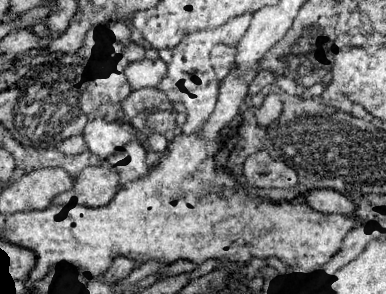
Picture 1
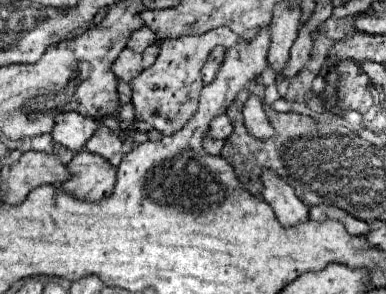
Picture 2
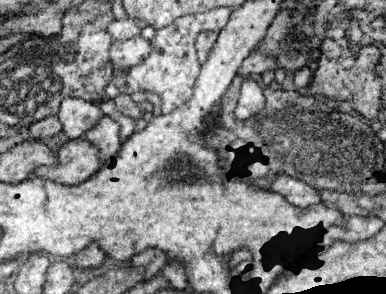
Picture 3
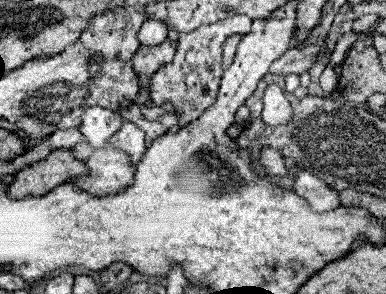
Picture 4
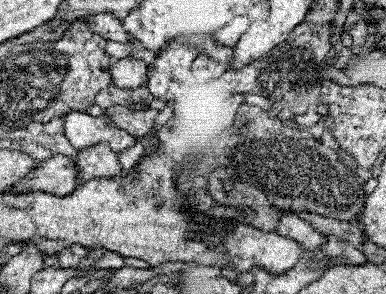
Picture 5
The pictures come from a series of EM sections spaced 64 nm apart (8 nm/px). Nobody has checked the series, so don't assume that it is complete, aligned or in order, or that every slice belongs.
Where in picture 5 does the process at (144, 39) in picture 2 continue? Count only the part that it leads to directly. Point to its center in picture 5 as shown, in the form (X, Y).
(116, 51)

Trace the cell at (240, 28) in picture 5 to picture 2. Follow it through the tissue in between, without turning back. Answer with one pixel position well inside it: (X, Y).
(167, 95)

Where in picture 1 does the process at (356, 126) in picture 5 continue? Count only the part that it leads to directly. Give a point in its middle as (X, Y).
(380, 82)

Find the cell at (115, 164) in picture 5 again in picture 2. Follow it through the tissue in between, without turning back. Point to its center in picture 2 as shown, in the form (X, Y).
(105, 143)

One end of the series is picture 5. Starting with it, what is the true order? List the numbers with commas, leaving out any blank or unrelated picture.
5, 1, 3, 4, 2

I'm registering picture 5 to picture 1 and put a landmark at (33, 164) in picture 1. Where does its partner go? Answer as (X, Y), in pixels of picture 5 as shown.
(4, 145)

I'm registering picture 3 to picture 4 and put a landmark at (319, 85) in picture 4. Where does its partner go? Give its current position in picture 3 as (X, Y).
(295, 83)

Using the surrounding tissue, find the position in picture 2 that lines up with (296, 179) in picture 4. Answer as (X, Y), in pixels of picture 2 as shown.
(271, 192)

